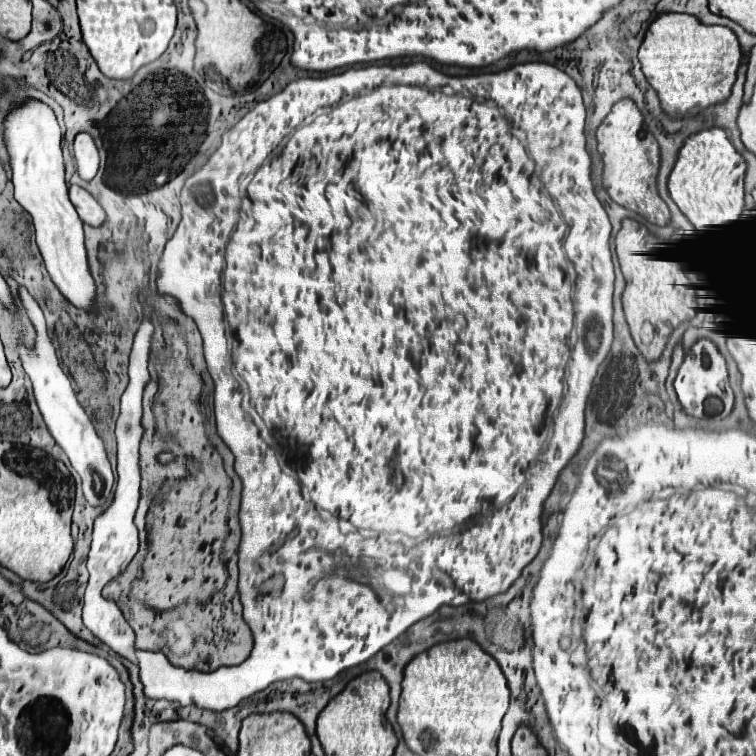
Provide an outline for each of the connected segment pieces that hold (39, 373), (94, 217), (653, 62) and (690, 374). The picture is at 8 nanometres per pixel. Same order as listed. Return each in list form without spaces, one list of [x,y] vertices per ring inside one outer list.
[[[50,339],[36,341],[34,349],[26,349],[24,345],[20,345],[20,357],[24,357],[24,369],[32,379],[36,403],[40,407],[40,413],[44,417],[44,423],[46,423],[50,435],[62,447],[62,451],[68,455],[68,459],[72,463],[72,467],[82,477],[82,491],[84,491],[86,501],[92,507],[104,505],[108,501],[112,485],[114,485],[112,467],[106,457],[102,439],[96,435],[94,425],[90,423],[86,411],[82,409],[82,405],[76,399],[76,391],[72,389],[72,381],[60,369],[60,363],[58,363],[58,357],[56,357],[56,351],[54,351]]]
[[[70,185],[70,201],[74,203],[80,219],[92,227],[100,227],[106,221],[106,213],[100,203],[82,187]]]
[[[660,13],[648,27],[642,47],[638,51],[638,59],[642,63],[642,71],[648,79],[648,83],[656,89],[662,109],[670,117],[694,117],[702,109],[716,105],[724,101],[732,89],[732,83],[736,81],[736,69],[742,59],[738,37],[728,27],[718,25],[704,25],[694,15],[682,15],[682,13]]]
[[[700,339],[696,345],[692,345],[692,349],[686,353],[686,359],[678,371],[678,377],[674,381],[674,389],[678,393],[678,401],[682,403],[684,411],[690,417],[704,417],[704,401],[708,397],[718,397],[718,399],[726,399],[726,407],[732,409],[734,405],[734,395],[732,389],[728,385],[728,369],[726,369],[726,361],[720,355],[720,351],[716,349],[716,345],[708,339]]]

